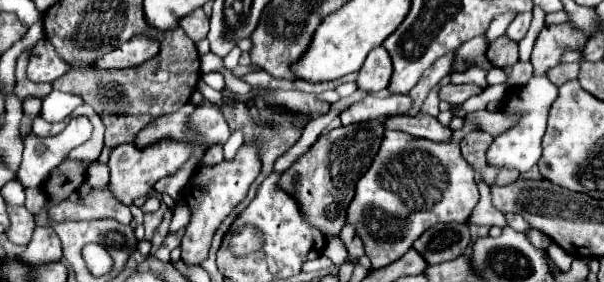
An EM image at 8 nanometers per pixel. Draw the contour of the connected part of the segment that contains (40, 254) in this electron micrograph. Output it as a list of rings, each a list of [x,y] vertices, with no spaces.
[[[35,227],[33,231],[33,239],[27,245],[27,249],[17,257],[21,263],[31,263],[31,265],[39,265],[39,263],[57,263],[63,259],[63,251],[61,251],[61,243],[59,237],[55,235],[53,227]]]

